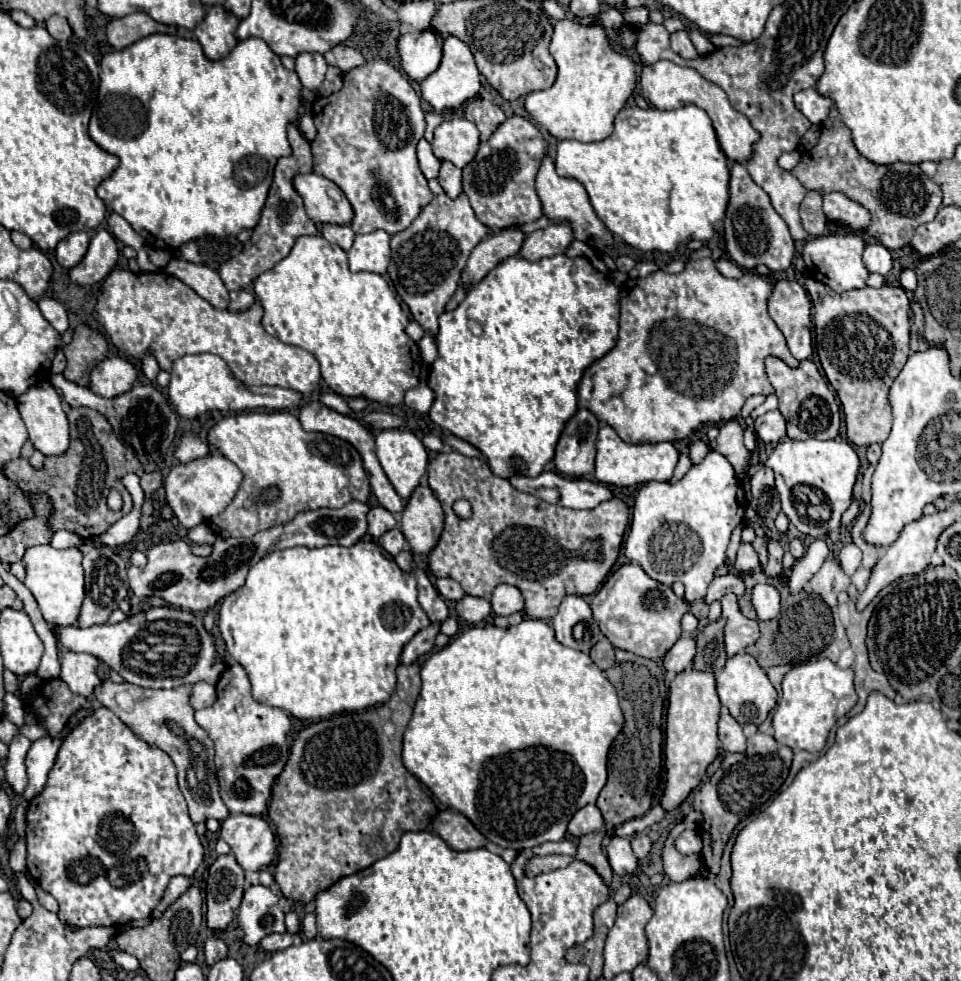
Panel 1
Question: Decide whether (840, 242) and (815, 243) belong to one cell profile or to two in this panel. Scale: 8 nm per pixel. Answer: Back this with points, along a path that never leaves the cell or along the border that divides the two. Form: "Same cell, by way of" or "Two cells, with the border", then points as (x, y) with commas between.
Same cell, by way of (843, 249)

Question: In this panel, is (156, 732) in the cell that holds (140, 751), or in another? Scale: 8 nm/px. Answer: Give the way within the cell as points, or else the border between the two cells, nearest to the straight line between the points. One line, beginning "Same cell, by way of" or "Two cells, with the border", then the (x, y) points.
Two cells, with the border (102, 707), (106, 707), (116, 714), (148, 746), (159, 748), (170, 756), (172, 762), (176, 765), (177, 781), (186, 799), (189, 815)

